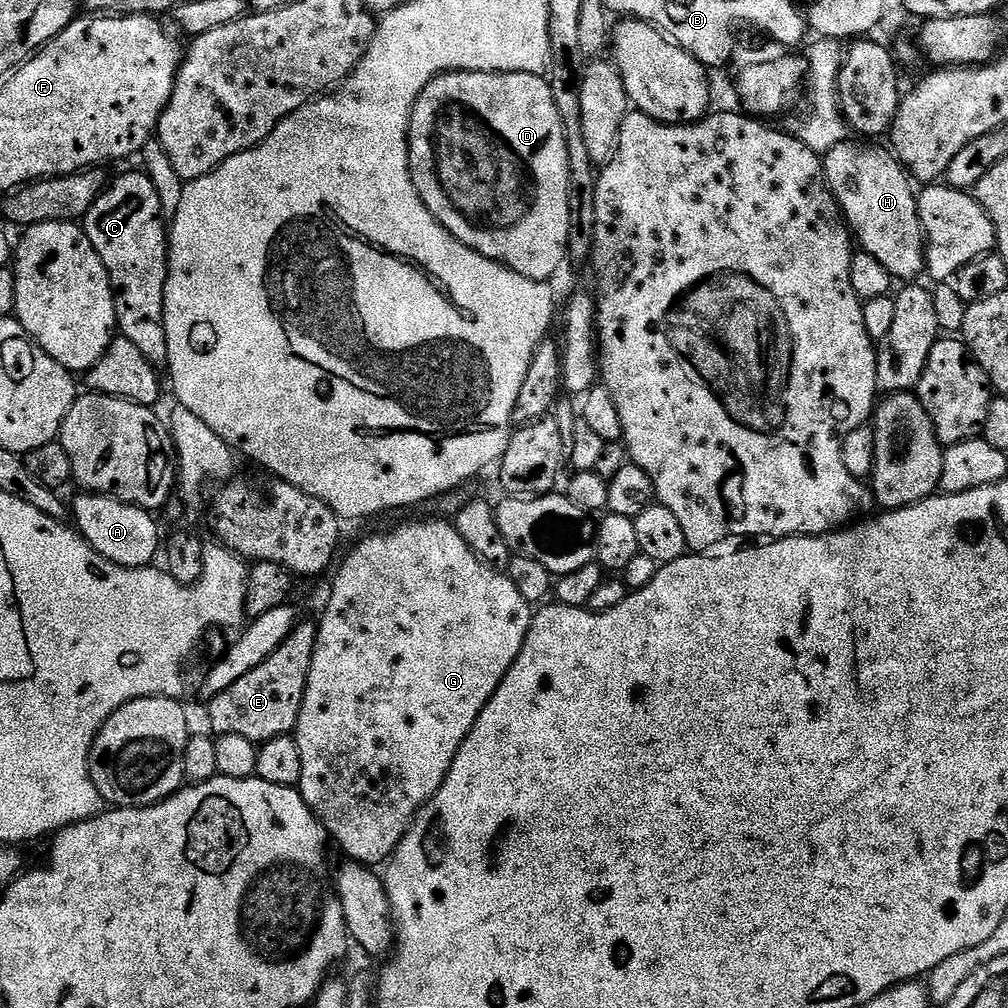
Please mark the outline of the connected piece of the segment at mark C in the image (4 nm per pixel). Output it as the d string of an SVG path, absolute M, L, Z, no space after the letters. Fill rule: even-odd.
M140 170L128 172L117 180L115 177L83 216L82 227L94 250L98 250L98 258L102 258L102 266L106 266L112 291L116 293L116 327L119 335L134 342L142 358L146 358L153 368L163 369L168 362L164 325L168 237L154 182Z

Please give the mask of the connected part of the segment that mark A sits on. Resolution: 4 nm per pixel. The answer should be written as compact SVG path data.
M80 494L76 501L71 501L70 516L77 532L83 536L102 558L114 562L123 568L147 568L157 559L162 548L160 528L151 511L133 504L123 504L115 496L107 494Z

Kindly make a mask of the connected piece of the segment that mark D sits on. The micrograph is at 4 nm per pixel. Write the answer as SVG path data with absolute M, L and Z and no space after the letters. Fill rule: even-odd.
M447 72L438 75L424 89L412 111L412 121L408 127L408 153L410 154L410 174L426 210L458 238L470 250L482 254L510 270L522 274L522 278L551 281L555 271L567 254L567 238L570 234L570 198L568 197L568 162L566 134L563 132L562 118L555 105L554 94L549 81L543 75L534 73L480 73Z

